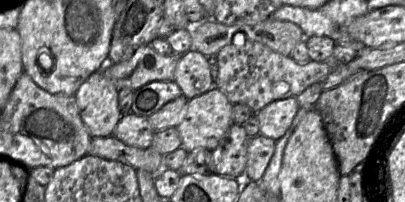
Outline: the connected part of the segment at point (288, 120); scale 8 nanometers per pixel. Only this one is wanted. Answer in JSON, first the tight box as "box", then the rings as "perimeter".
{"box":[257,97,300,140],"perimeter":[[[296,97],[276,100],[257,114],[260,135],[279,140],[291,126],[300,106]]]}

